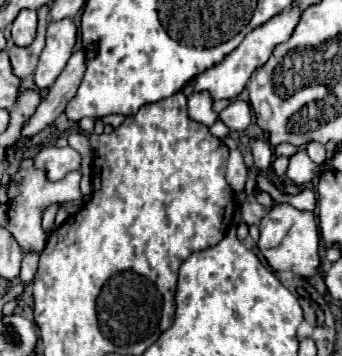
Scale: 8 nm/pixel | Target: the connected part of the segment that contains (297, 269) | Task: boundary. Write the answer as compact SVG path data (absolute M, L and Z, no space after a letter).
M288 203L272 207L270 213L260 223L258 249L266 257L268 265L274 271L290 269L298 277L314 277L322 265L322 259L318 255L320 233L318 233L318 223L316 223L314 213L312 211L300 211Z

